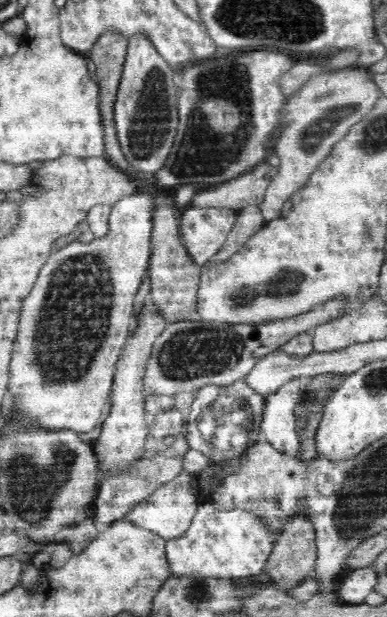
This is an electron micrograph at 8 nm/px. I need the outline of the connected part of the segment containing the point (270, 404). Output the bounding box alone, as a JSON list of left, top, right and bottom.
[260,377,302,459]

